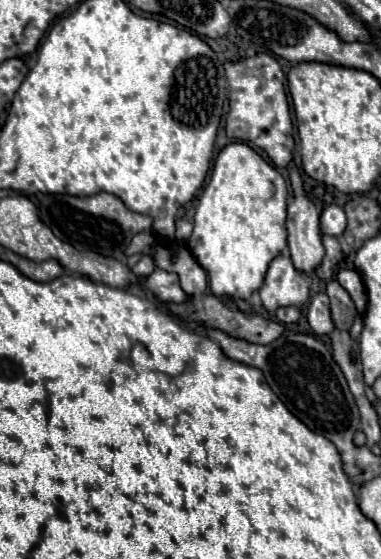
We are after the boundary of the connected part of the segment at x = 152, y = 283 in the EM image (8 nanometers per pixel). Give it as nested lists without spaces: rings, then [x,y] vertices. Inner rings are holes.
[[[156,268],[148,278],[146,282],[142,284],[144,290],[156,294],[162,302],[174,302],[174,304],[182,304],[182,300],[186,300],[186,292],[180,288],[180,282],[178,282],[178,274],[176,272],[166,272],[162,268]]]

